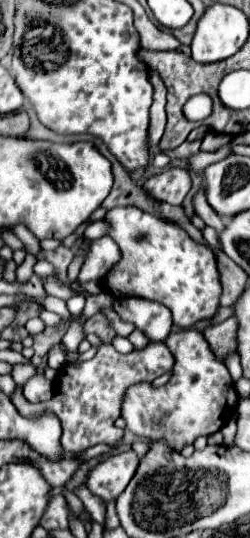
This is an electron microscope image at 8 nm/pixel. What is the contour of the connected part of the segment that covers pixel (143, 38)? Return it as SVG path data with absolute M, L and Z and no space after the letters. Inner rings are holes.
M138 30L140 42L144 50L176 50L180 42L170 34L162 30Z

